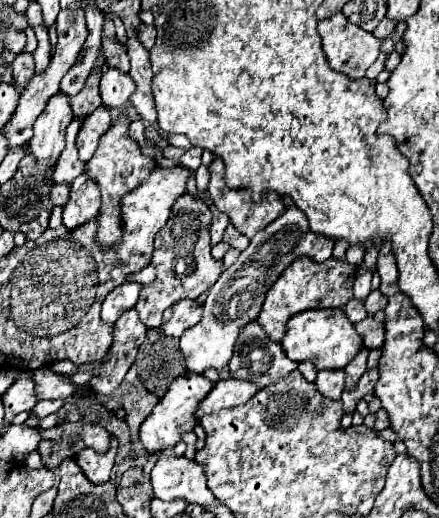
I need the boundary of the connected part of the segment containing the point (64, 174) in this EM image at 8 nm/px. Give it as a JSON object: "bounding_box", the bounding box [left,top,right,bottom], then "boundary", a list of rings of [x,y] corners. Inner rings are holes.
{"bounding_box":[52,118,84,184],"boundary":[[[74,118],[66,130],[66,148],[62,150],[62,154],[54,166],[54,174],[52,174],[52,180],[56,184],[60,184],[60,182],[70,184],[72,178],[76,178],[84,172],[84,162],[78,158],[78,150],[76,150],[76,136],[78,136],[80,126],[82,126],[82,118]]]}

